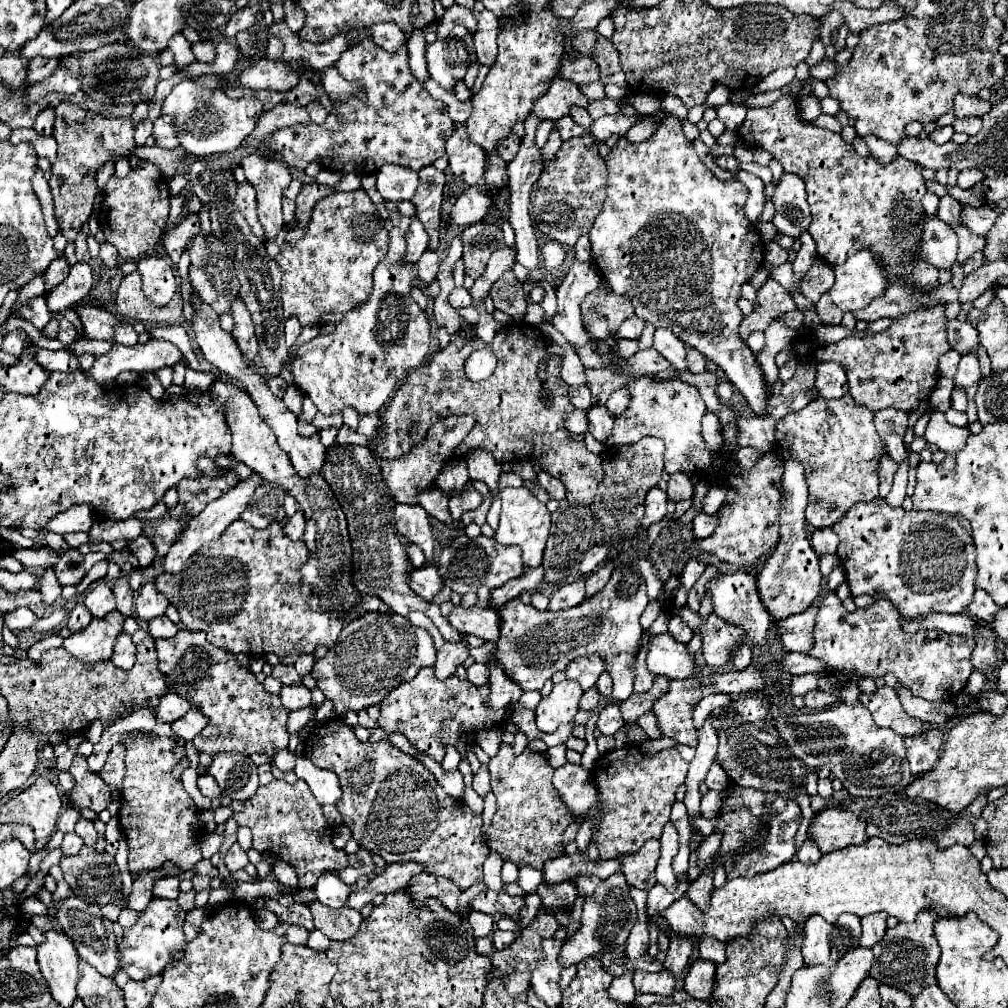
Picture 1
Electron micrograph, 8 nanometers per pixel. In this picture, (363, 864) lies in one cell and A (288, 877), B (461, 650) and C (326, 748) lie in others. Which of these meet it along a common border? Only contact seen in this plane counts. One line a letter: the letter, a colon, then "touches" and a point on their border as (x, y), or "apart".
A: apart
B: apart
C: touches (366, 850)

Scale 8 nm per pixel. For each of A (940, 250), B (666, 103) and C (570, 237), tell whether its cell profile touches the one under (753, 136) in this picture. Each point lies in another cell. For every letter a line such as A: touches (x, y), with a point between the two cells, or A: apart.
A: touches (919, 243)
B: apart
C: apart

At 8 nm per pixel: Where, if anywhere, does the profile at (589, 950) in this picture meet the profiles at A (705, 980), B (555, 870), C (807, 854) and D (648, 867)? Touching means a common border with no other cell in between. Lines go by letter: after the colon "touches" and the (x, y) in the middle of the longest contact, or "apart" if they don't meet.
A: apart
B: touches (610, 875)
C: apart
D: touches (625, 877)

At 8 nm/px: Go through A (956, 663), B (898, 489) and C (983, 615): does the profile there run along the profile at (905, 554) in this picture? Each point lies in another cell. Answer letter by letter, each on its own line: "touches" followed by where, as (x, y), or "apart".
A: touches (892, 604)
B: touches (891, 504)
C: touches (972, 599)

